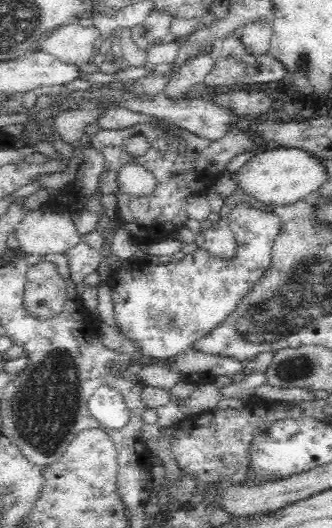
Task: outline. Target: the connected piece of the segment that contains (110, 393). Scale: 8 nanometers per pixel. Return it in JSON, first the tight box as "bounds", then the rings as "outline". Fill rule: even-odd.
{"bounds":[88,385,129,429],"outline":[[[101,385],[89,398],[88,408],[102,427],[121,429],[129,419],[129,408],[117,389]]]}

